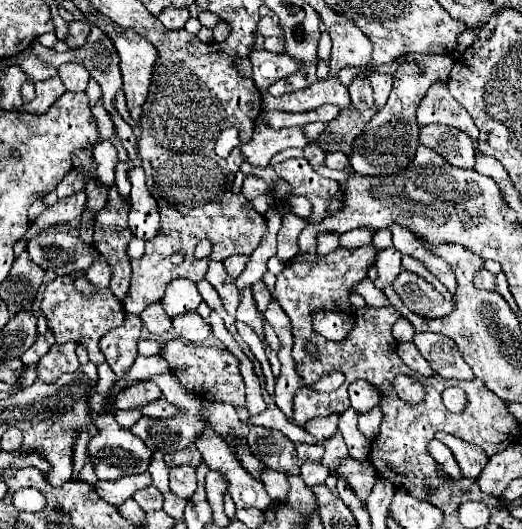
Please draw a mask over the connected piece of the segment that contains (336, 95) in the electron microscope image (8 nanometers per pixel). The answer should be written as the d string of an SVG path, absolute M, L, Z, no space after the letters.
M328 76L326 80L318 80L316 84L286 96L274 98L272 94L262 94L262 110L280 110L280 112L308 112L312 108L332 104L344 108L350 104L348 88L340 82L338 76Z

